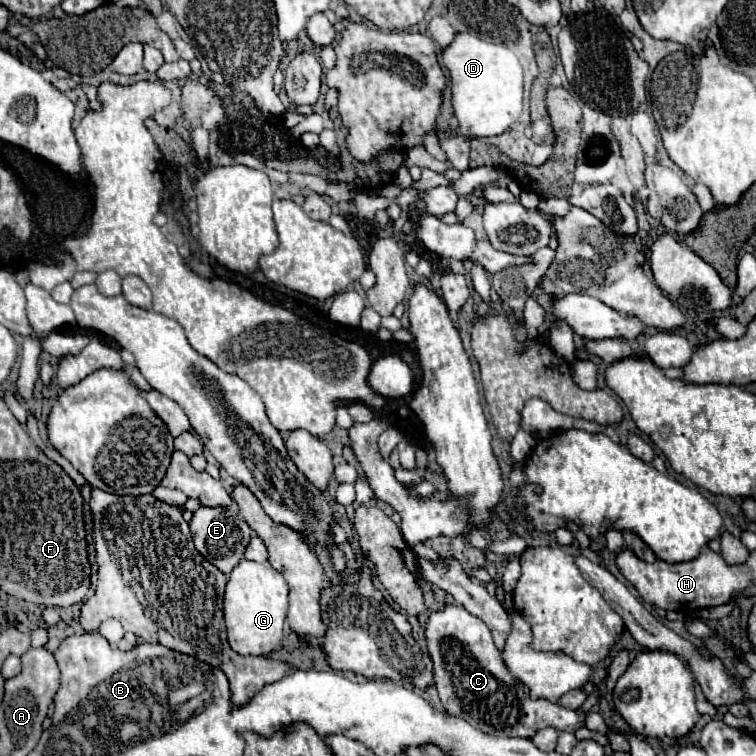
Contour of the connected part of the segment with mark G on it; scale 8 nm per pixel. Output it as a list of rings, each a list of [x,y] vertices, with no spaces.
[[[242,559],[226,583],[224,623],[230,647],[240,655],[264,655],[278,651],[284,639],[284,621],[288,611],[288,585],[284,577],[266,563]]]

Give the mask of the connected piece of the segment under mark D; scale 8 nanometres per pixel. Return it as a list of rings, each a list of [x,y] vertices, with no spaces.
[[[458,33],[452,45],[444,49],[442,63],[452,77],[452,107],[460,123],[460,135],[468,139],[502,135],[520,119],[524,103],[524,69],[508,47],[482,41],[470,33]]]

